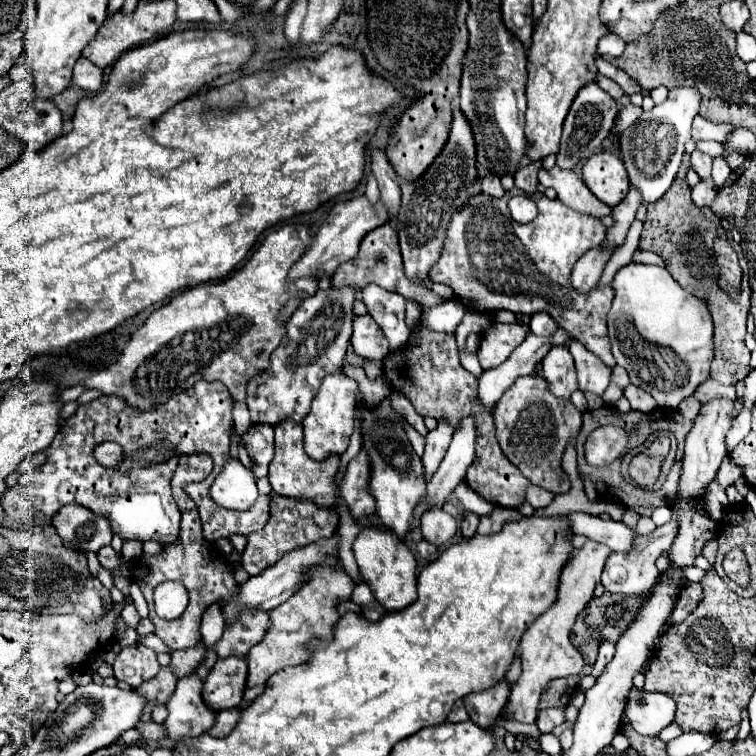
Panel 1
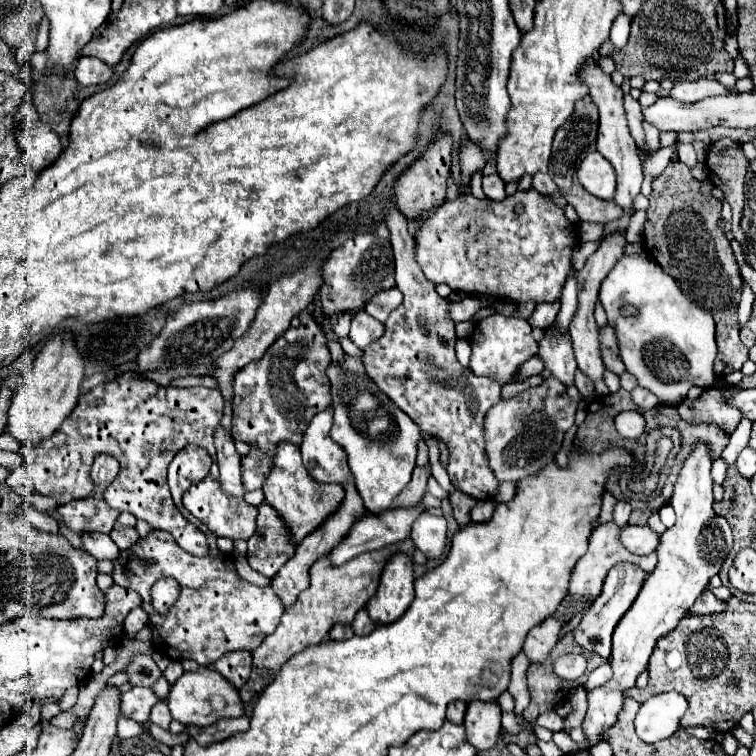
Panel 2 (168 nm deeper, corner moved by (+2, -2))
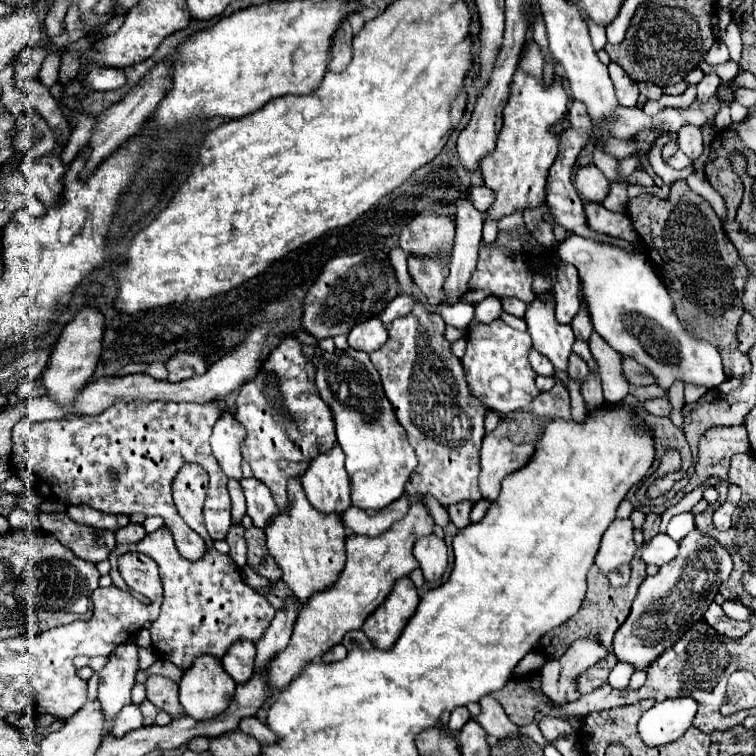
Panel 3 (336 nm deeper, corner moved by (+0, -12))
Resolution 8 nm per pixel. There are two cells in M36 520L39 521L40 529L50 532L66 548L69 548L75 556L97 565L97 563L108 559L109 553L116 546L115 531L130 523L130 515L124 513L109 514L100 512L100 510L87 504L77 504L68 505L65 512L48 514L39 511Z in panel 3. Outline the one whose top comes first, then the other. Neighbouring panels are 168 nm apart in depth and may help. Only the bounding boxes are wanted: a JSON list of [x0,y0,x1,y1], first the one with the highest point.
[[67,504,130,531],[36,512,116,563]]

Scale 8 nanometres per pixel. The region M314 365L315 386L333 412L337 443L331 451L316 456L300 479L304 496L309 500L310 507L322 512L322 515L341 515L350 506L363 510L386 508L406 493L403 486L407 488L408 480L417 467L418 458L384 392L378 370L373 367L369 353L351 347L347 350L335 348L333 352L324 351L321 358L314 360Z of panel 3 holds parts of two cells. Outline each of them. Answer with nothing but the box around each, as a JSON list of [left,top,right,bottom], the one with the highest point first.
[[314,347,418,510],[300,443,352,515]]

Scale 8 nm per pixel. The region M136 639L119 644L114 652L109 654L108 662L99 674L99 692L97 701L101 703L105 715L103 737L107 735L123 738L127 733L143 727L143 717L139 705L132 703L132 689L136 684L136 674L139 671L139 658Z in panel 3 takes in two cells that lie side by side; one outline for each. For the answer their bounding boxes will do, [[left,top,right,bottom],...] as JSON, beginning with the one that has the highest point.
[[96,639,140,737],[108,703,143,738]]

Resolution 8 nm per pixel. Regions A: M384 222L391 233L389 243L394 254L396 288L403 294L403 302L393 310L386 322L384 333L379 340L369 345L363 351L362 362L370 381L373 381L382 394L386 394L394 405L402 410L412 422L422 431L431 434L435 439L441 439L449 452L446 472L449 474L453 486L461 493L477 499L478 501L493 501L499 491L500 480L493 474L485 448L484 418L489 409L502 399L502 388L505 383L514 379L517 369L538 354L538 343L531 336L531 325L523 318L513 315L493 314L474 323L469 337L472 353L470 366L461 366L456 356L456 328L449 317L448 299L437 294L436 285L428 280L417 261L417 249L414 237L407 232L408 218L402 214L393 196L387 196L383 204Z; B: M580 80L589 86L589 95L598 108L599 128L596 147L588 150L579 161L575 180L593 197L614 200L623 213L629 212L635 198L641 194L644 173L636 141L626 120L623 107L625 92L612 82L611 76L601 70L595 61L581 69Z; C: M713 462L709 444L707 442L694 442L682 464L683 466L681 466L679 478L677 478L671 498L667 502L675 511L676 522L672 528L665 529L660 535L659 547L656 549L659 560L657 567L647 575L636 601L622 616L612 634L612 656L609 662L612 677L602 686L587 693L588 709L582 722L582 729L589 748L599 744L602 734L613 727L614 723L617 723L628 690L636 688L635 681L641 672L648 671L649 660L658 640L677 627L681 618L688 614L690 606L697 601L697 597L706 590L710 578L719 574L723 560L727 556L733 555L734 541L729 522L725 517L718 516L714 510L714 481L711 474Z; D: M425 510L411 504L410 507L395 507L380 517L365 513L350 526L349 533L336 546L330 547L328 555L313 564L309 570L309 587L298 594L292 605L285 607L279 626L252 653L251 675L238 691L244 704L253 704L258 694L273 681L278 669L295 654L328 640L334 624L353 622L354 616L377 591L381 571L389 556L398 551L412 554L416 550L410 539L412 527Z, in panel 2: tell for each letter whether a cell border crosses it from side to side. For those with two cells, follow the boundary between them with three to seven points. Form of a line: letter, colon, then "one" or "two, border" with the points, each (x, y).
A: two, border (469, 367), (476, 375), (492, 377), (503, 385)
B: two, border (593, 149), (597, 150), (612, 165), (616, 182), (614, 199)
C: one
D: two, border (409, 539), (386, 548), (359, 553), (339, 565), (332, 565), (328, 555)

